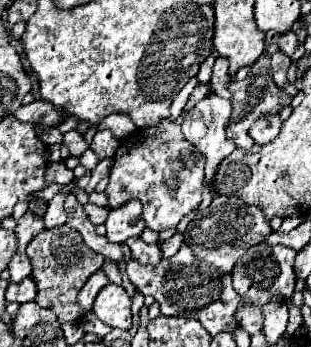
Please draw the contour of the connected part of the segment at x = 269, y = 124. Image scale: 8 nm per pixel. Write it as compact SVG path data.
M272 116L272 118L260 118L260 122L254 122L252 128L248 130L250 138L254 140L254 144L268 144L276 138L276 134L280 134L280 126L282 126L282 120L280 116Z

